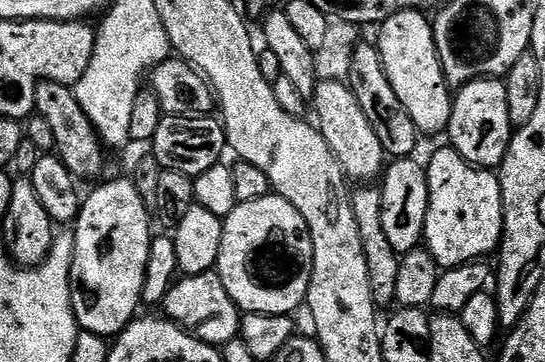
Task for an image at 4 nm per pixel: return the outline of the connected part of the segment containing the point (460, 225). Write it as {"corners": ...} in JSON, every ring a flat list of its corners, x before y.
{"corners":[[445,147,432,153,430,164,425,165,430,201,424,246,442,270,481,261,502,242,502,187,498,176,469,164,454,147]]}

